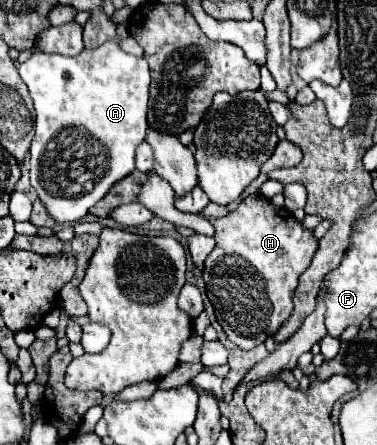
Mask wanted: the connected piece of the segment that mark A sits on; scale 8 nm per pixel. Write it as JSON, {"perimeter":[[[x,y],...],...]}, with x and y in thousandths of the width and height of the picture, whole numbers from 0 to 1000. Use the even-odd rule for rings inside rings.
{"perimeter":[[[302,81],[292,85],[286,94],[276,94],[271,103],[260,108],[223,108],[207,126],[196,130],[175,130],[175,126],[154,126],[154,121],[117,121],[117,117],[95,117],[85,121],[69,139],[48,144],[48,162],[53,162],[53,175],[64,180],[64,189],[74,193],[80,202],[80,216],[85,216],[85,229],[90,229],[90,243],[95,243],[95,301],[85,315],[85,328],[80,328],[80,409],[101,436],[101,445],[122,458],[127,476],[143,485],[149,499],[159,503],[180,503],[180,499],[207,499],[218,485],[233,481],[233,472],[265,454],[286,431],[292,422],[334,400],[361,373],[355,373],[355,346],[361,346],[361,333],[382,319],[387,310],[387,297],[393,297],[393,279],[387,279],[387,247],[393,247],[393,193],[398,193],[398,157],[393,157],[393,144],[382,130],[361,130],[340,117],[329,117],[318,108],[318,94],[324,85],[318,81]]]}

